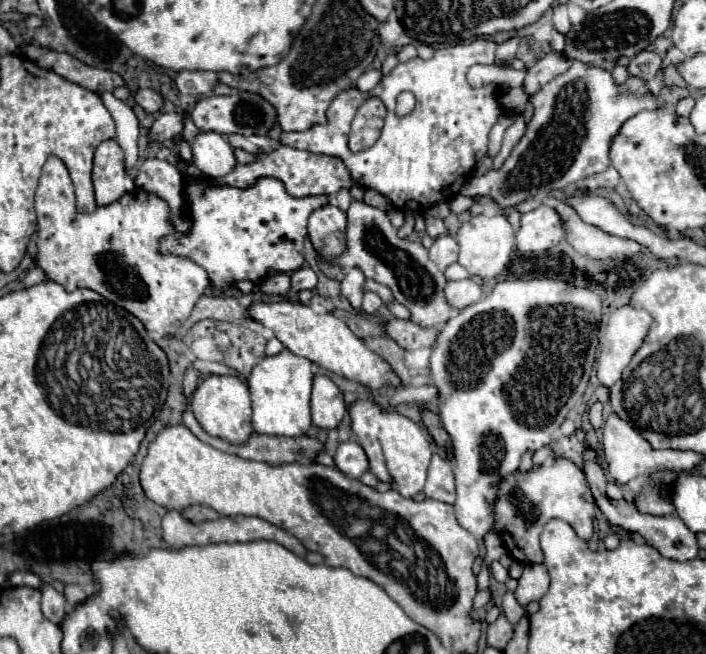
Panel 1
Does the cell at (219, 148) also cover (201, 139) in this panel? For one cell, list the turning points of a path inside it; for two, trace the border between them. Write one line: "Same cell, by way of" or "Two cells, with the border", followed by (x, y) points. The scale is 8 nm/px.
Same cell, by way of (215, 145)

